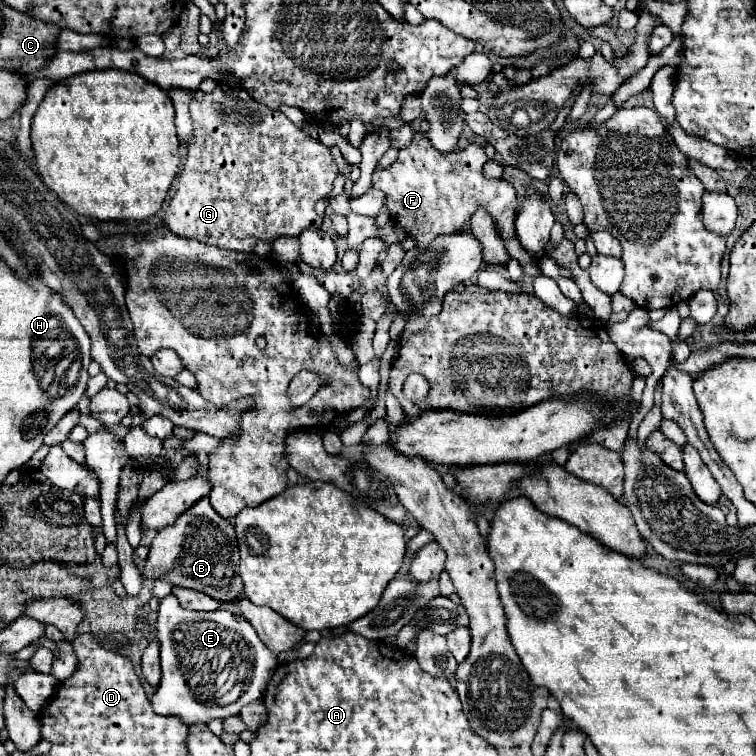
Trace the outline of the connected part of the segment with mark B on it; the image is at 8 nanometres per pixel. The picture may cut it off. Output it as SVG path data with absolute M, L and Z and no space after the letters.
M204 497L182 513L172 527L158 531L146 559L144 575L148 579L164 579L172 585L206 593L222 603L232 603L244 595L238 561L240 553L232 523L220 517L212 509L208 497Z

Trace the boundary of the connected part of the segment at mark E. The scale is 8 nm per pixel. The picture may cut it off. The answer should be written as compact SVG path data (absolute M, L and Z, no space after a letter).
M172 593L160 601L156 631L158 631L160 655L162 655L162 679L152 697L152 707L158 715L176 715L186 725L192 725L196 721L208 723L212 719L226 719L238 715L244 705L264 697L266 683L270 681L278 665L272 651L266 649L266 645L260 641L258 633L246 619L242 617L238 619L236 615L224 609L212 613L182 609Z

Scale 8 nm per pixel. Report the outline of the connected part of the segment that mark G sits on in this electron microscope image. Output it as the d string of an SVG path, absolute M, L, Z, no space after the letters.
M228 85L218 87L212 93L204 93L204 91L194 91L192 93L192 103L190 103L190 119L192 119L192 143L188 145L188 155L184 161L184 167L178 175L178 185L176 185L176 193L170 199L166 213L164 213L164 223L168 225L168 229L180 237L188 237L188 239L198 239L200 243L206 245L216 245L216 247L224 247L224 249L232 249L232 251L240 251L240 253L252 253L258 241L268 241L272 243L278 237L284 235L300 235L304 229L320 229L322 225L322 217L314 211L316 201L320 201L322 197L330 195L332 191L332 183L338 177L338 165L330 153L328 147L324 147L320 141L312 139L306 131L298 129L286 115L272 111L268 107L264 107L262 103L254 101L246 91L234 91Z

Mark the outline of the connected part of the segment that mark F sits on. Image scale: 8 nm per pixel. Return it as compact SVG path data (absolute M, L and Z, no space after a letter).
M417 133L413 142L406 148L399 150L398 159L388 169L376 169L372 175L372 187L384 191L388 195L386 209L392 215L392 221L408 231L408 235L416 241L418 247L426 247L438 235L456 233L468 227L470 217L478 207L486 207L494 221L500 223L502 239L516 239L514 233L514 217L516 217L516 191L504 179L488 179L482 175L482 165L486 163L484 147L470 143L464 151L454 153L438 153L429 140L422 133Z

